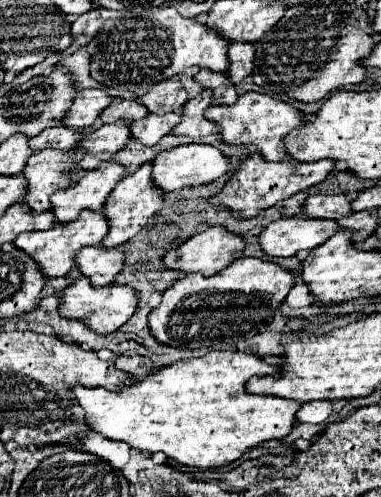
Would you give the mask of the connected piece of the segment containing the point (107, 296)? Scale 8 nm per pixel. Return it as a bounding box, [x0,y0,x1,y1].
[58,278,138,334]

